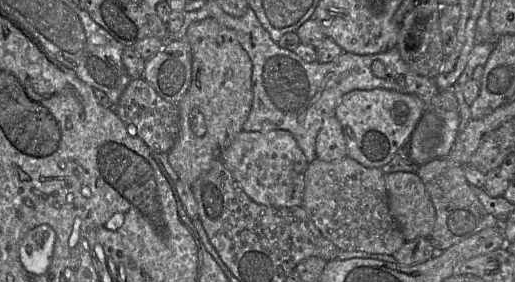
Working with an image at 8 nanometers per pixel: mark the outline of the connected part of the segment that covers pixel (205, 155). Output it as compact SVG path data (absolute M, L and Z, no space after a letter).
M212 18L195 21L188 27L185 40L192 52L191 84L177 104L180 114L180 128L173 147L168 152L168 163L178 176L188 184L193 184L212 164L220 160L223 152L243 130L248 118L252 99L252 62L242 48L235 33Z

